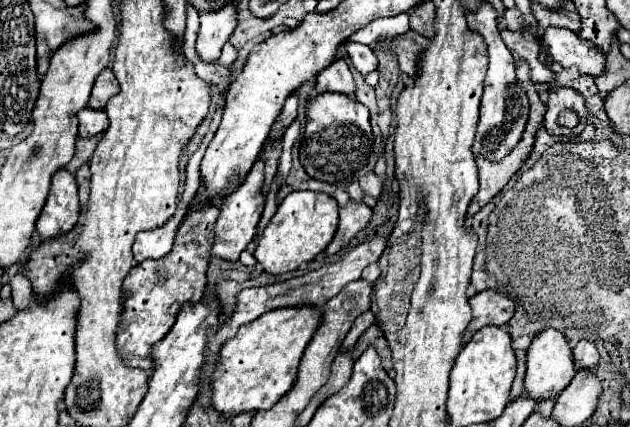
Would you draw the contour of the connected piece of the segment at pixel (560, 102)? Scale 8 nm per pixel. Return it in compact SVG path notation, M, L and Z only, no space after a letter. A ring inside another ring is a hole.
M549 87L549 101L547 101L547 113L545 113L545 129L551 135L571 135L577 137L585 129L589 119L589 109L585 107L585 99L581 93L575 89L565 89L565 87ZM565 109L573 109L579 113L579 125L575 129L565 129L557 125L559 113Z

